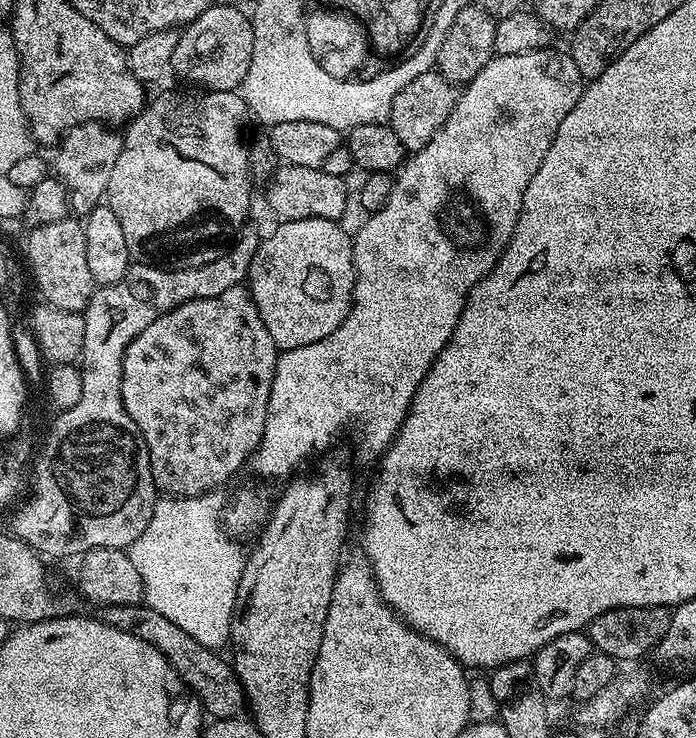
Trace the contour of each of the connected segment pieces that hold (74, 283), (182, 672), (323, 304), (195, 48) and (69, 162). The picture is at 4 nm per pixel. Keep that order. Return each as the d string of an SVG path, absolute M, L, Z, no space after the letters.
M79 219L37 224L28 236L28 268L36 279L43 303L58 306L60 310L83 312L94 291L90 265L86 262L86 234Z
M105 604L103 605L102 619L105 624L114 626L123 632L134 634L142 638L142 642L150 642L170 662L170 666L180 677L200 702L205 713L209 712L212 720L234 720L243 717L246 712L244 687L236 677L231 663L224 660L213 649L202 646L202 642L194 642L186 630L174 626L174 622L162 618L158 610L149 608L147 604Z
M326 218L286 220L277 225L269 236L267 233L260 241L254 262L250 262L246 287L277 349L310 346L310 342L322 342L326 334L334 334L352 309L352 291L356 285L356 267L352 261L353 237L349 233L347 236L337 221Z
M213 4L179 33L170 68L192 83L189 85L215 92L239 89L253 58L254 34L251 17L234 6Z
M103 122L74 126L59 141L58 147L55 149L57 152L54 176L67 188L68 203L71 211L77 217L88 216L90 210L94 210L97 204L105 199L110 173L114 171L116 156L122 150L123 145L121 133Z

